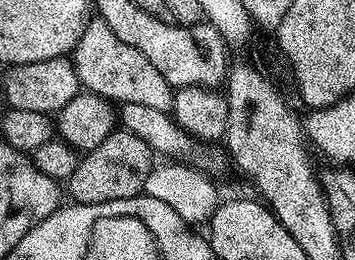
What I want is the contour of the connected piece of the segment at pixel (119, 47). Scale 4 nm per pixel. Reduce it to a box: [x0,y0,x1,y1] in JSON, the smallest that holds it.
[73,19,175,113]

